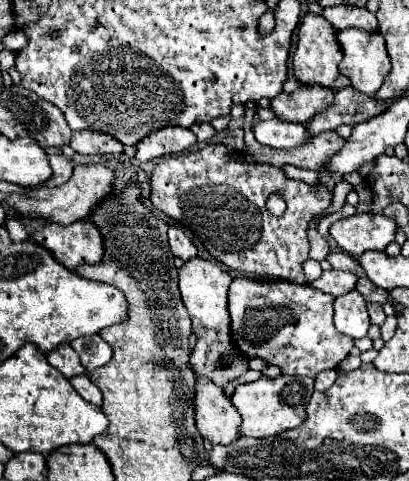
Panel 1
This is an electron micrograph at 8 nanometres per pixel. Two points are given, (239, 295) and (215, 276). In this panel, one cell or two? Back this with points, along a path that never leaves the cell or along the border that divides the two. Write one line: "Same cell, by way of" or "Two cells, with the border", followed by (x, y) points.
Two cells, with the border (234, 274), (233, 280), (231, 281), (229, 287), (227, 301), (227, 313), (230, 317), (230, 334), (232, 342), (234, 342), (236, 354), (249, 359)

